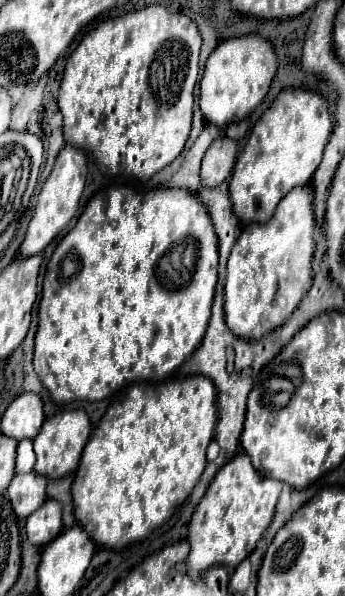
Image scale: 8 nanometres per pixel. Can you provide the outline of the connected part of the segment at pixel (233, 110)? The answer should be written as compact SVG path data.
M258 34L222 40L210 54L204 76L200 80L200 110L206 122L218 128L226 128L228 124L250 116L268 94L276 68L278 60L272 44Z

